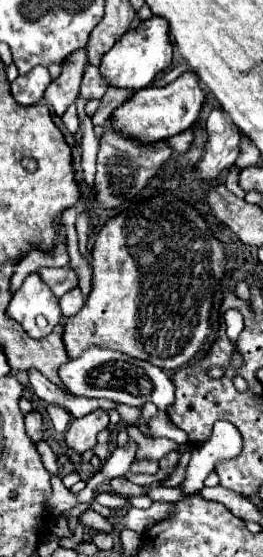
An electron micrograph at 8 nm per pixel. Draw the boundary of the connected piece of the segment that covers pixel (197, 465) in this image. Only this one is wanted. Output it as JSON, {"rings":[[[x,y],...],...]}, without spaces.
{"rings":[[[216,421],[210,439],[192,451],[186,479],[180,485],[186,493],[198,493],[204,487],[204,479],[218,461],[234,459],[242,451],[242,435],[228,421]]]}

